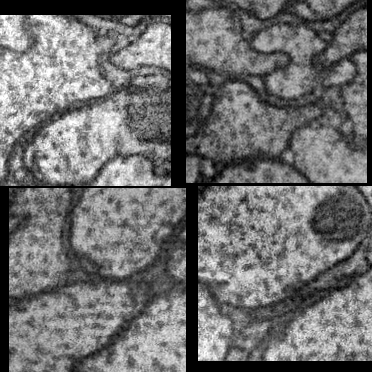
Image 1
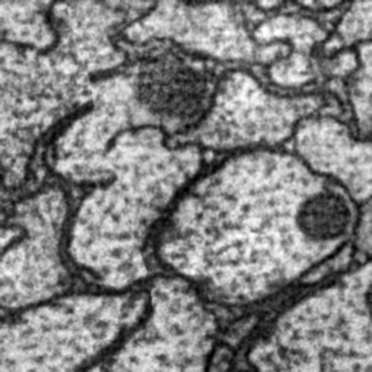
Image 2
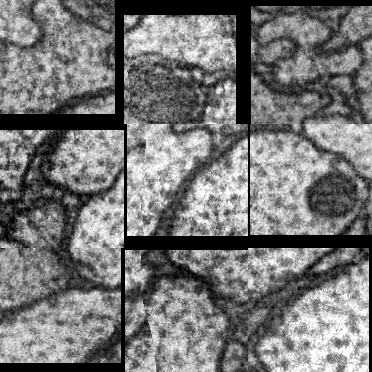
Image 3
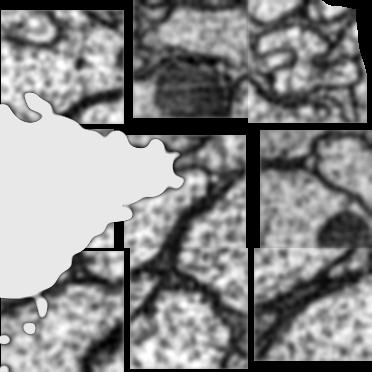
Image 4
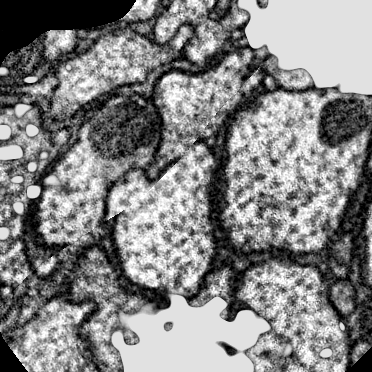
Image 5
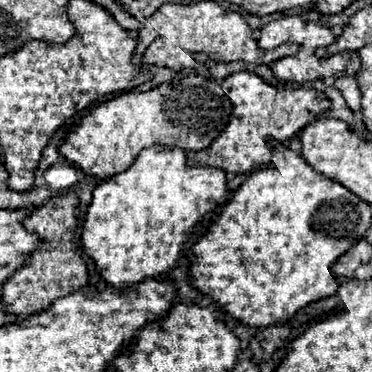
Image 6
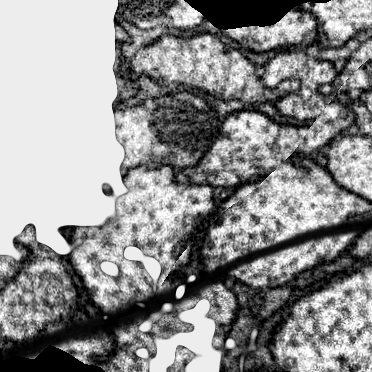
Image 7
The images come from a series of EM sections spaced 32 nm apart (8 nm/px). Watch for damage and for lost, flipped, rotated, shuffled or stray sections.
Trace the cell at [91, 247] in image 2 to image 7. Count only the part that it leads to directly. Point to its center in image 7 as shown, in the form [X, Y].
[128, 241]

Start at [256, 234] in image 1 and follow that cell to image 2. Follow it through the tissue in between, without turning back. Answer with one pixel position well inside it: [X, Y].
[244, 232]

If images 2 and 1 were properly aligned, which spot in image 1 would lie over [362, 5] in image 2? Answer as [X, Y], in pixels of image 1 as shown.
[362, 15]

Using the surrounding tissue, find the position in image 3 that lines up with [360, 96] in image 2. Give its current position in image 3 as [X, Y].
[364, 93]

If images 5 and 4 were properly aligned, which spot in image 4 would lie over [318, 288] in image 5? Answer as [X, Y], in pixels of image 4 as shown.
[222, 345]

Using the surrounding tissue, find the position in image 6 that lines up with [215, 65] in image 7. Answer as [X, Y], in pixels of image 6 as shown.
[214, 29]

